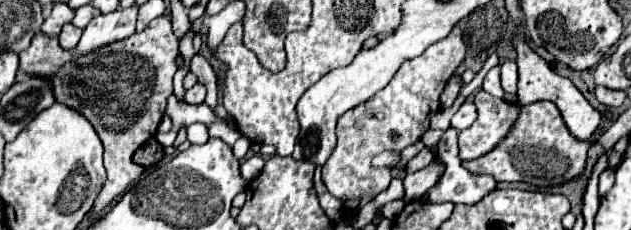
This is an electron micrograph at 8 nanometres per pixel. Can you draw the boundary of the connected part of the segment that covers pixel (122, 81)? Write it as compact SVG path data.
M166 16L156 18L150 26L126 40L114 42L88 56L76 56L56 76L50 76L58 102L82 112L96 128L104 144L104 168L108 178L100 190L92 212L100 212L130 186L138 182L144 168L134 164L132 156L138 146L146 144L164 116L166 100L172 94L172 78L176 74L174 58L178 40Z

